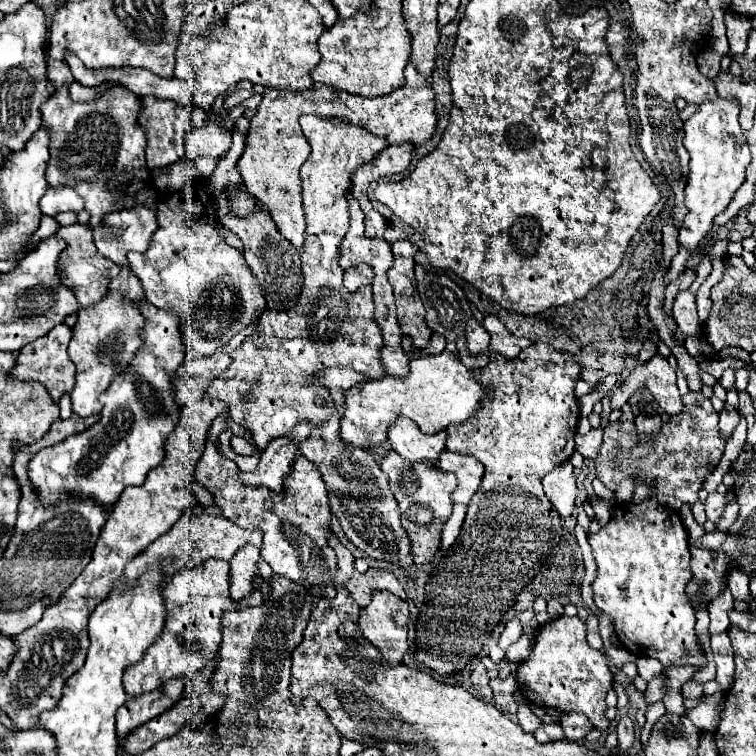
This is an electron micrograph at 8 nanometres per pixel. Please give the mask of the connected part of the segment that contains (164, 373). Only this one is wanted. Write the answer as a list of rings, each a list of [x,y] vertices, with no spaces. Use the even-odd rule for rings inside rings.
[[[148,301],[136,303],[140,309],[140,315],[144,317],[144,327],[140,329],[142,345],[138,347],[134,361],[130,361],[128,369],[124,369],[110,387],[102,393],[102,411],[100,421],[90,425],[90,429],[70,435],[68,439],[46,447],[38,451],[28,465],[28,481],[34,489],[34,495],[44,505],[56,505],[58,501],[68,501],[70,493],[82,493],[82,497],[94,497],[94,501],[102,501],[102,505],[114,505],[120,497],[120,493],[130,485],[142,485],[146,479],[146,473],[160,465],[166,457],[164,445],[168,441],[168,435],[174,431],[174,425],[178,425],[180,417],[180,405],[174,401],[174,373],[182,367],[182,361],[186,361],[188,349],[182,345],[182,329],[178,315],[158,309]]]

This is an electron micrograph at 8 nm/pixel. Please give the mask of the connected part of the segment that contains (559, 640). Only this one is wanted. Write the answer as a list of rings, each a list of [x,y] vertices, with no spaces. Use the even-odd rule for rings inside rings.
[[[576,615],[576,617],[558,617],[558,619],[552,619],[550,623],[542,625],[536,633],[536,639],[534,639],[534,647],[532,647],[532,653],[530,657],[518,665],[518,671],[516,671],[516,681],[518,681],[518,689],[520,693],[534,705],[540,705],[540,707],[552,707],[552,709],[558,709],[558,711],[578,711],[578,713],[584,713],[592,725],[596,729],[608,729],[610,721],[604,719],[604,711],[606,711],[606,693],[612,689],[612,671],[608,669],[606,665],[606,659],[604,659],[604,653],[592,649],[586,641],[586,625],[584,621]]]

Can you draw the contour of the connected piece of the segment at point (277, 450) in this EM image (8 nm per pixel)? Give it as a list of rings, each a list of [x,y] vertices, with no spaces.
[[[300,421],[290,435],[272,439],[260,457],[258,469],[254,473],[238,473],[240,481],[252,487],[266,487],[274,493],[282,493],[282,481],[290,475],[298,447],[306,441],[306,437],[310,437],[312,429],[314,425],[308,421]]]

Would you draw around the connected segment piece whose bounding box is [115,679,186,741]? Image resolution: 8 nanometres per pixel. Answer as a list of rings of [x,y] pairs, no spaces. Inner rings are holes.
[[[172,679],[156,691],[150,691],[136,699],[128,699],[126,705],[122,705],[115,716],[118,739],[124,741],[136,727],[144,725],[152,717],[158,717],[160,713],[170,709],[176,701],[184,697],[184,689],[186,689],[186,679],[182,681]]]

